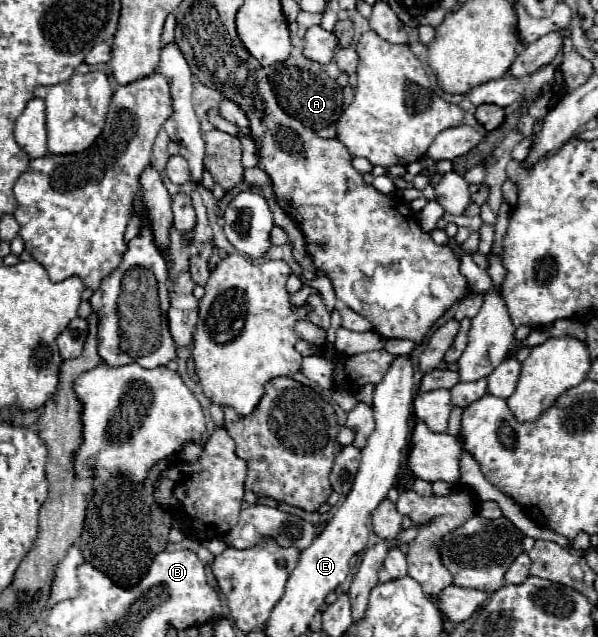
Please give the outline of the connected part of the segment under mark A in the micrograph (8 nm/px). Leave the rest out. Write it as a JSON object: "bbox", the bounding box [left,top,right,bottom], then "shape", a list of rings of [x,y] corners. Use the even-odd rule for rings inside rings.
{"bbox":[268,35,342,131],"shape":[[[292,35],[292,53],[286,61],[276,63],[268,69],[268,79],[272,85],[272,91],[276,93],[276,99],[280,107],[302,121],[306,127],[320,131],[322,127],[334,123],[342,115],[342,89],[336,85],[332,77],[326,75],[324,67],[320,63],[314,63],[302,55],[304,41],[296,35]]]}

